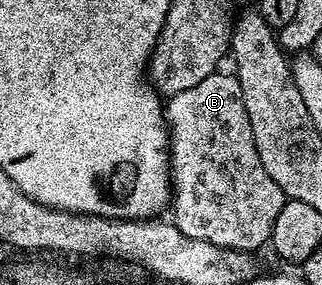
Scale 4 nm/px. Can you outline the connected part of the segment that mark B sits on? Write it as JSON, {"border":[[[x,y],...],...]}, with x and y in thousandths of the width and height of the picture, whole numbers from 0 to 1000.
{"border":[[[668,253],[624,281],[596,309],[581,309],[559,330],[531,333],[528,354],[516,372],[516,439],[528,460],[528,596],[540,677],[528,712],[531,775],[584,835],[612,835],[621,846],[649,846],[652,856],[696,863],[702,874],[764,877],[773,884],[829,853],[845,832],[851,772],[863,772],[863,744],[876,744],[888,691],[863,646],[839,625],[839,611],[817,586],[814,561],[804,554],[801,519],[792,512],[789,463],[780,460],[776,407],[764,393],[764,365],[755,361],[752,309],[730,256]]]}

